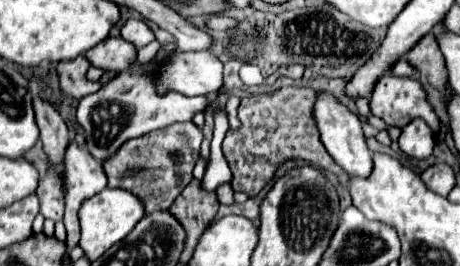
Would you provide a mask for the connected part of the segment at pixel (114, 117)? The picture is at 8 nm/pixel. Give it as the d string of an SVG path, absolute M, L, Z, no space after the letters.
M136 64L116 74L98 92L84 96L76 108L76 120L84 128L88 152L102 164L106 162L106 158L112 158L124 142L144 136L152 130L160 130L174 122L192 120L194 114L204 112L206 106L208 102L202 98L194 98L194 96L190 98L190 96L176 94L176 92L158 96L150 70L144 72L140 64Z

